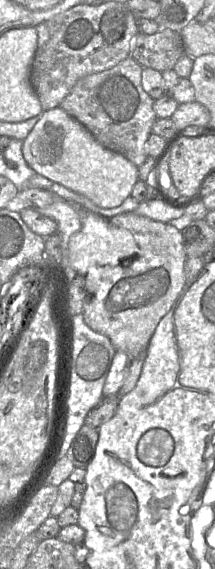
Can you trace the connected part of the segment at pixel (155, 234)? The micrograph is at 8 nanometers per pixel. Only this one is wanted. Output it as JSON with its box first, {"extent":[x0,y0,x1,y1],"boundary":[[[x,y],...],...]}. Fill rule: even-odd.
{"extent":[82,212,187,359],"boundary":[[[133,212],[118,214],[110,219],[110,223],[112,224],[112,226],[115,226],[117,228],[128,230],[133,237],[134,247],[138,248],[139,250],[136,254],[135,251],[132,251],[132,257],[128,257],[125,261],[121,260],[121,262],[116,266],[105,265],[101,267],[90,267],[88,269],[87,274],[84,276],[87,296],[85,298],[85,304],[83,305],[82,316],[85,324],[91,330],[108,337],[116,351],[123,351],[127,354],[129,359],[132,359],[146,350],[149,340],[153,332],[155,331],[158,323],[160,322],[162,317],[164,317],[170,311],[181,292],[186,288],[185,261],[187,256],[183,247],[181,231],[169,223],[155,221],[148,217],[135,214]]]}

